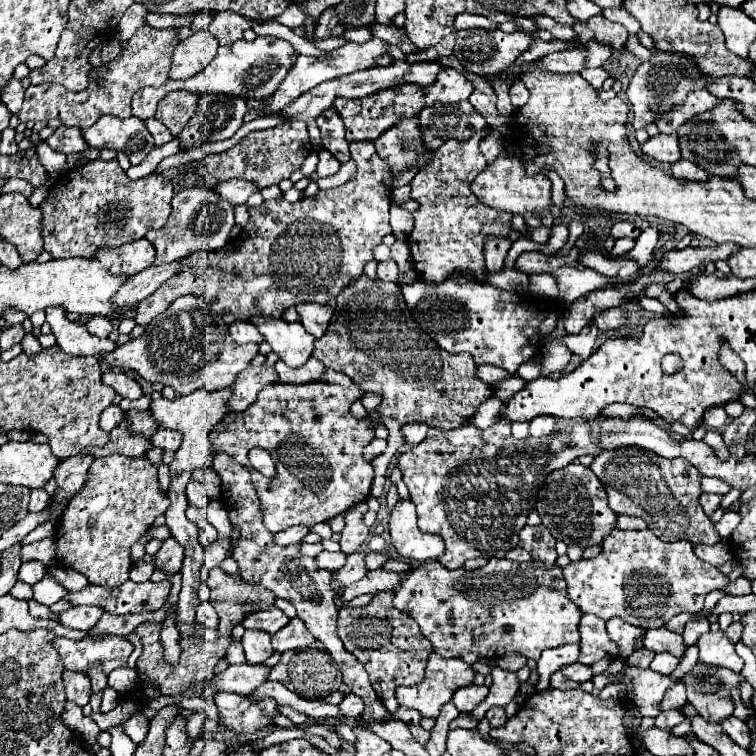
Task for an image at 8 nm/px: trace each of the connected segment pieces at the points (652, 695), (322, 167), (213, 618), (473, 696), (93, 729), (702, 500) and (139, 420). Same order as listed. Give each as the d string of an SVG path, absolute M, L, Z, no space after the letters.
M625 666L624 680L628 697L637 704L641 716L655 718L659 716L659 704L663 700L663 694L667 688L675 684L671 676L653 672L653 670L639 670L639 668L629 668Z
M319 150L319 164L317 164L317 174L321 178L325 176L333 176L339 170L339 162L335 160L335 156L331 156L331 152L327 150Z
M201 602L201 604L199 604L199 608L197 608L197 618L199 618L199 622L203 622L207 628L217 630L219 618L217 618L217 612L213 610L213 606L211 606L209 602Z
M477 684L463 686L453 694L453 704L461 712L471 712L487 696L487 692L489 692L489 688L485 684L481 684L481 686L477 686Z
M71 702L65 704L63 718L65 718L65 724L67 724L69 728L73 728L73 730L77 730L77 732L83 734L83 738L91 744L89 750L95 754L95 752L99 750L99 746L95 744L95 738L97 738L97 734L99 734L99 726L97 726L91 718L83 716L81 708L79 708L77 704L71 704Z
M701 494L699 496L699 504L703 506L703 512L707 516L711 516L719 508L719 502L721 502L721 496L719 494Z
M131 410L131 412L127 412L127 416L129 416L131 424L135 424L135 428L131 428L131 430L133 430L135 434L143 434L145 438L151 438L151 434L159 428L147 410L145 410L145 412Z

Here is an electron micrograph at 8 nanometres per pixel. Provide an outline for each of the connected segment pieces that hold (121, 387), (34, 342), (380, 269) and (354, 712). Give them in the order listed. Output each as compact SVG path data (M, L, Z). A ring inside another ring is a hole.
M105 372L103 374L103 384L111 386L115 390L115 394L119 394L123 398L129 398L129 400L137 400L137 398L143 396L141 386L131 376L127 376L125 372Z
M27 334L27 336L23 338L21 346L23 346L23 350L25 350L27 354L39 354L39 352L43 350L41 344L39 344L39 340L37 340L33 334Z
M387 260L387 262L379 262L377 266L377 274L379 274L379 280L389 280L389 282L397 282L397 276L399 276L399 268L393 260Z
M347 694L343 698L343 702L339 704L339 710L343 712L343 716L359 716L363 712L363 700L359 700L359 696L355 694Z

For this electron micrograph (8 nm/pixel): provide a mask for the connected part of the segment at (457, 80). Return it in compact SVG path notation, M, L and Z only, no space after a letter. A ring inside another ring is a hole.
M443 66L439 70L435 84L429 84L423 88L423 102L425 106L435 104L437 100L443 104L459 104L461 100L469 98L471 90L473 86L463 74L459 74L451 66Z

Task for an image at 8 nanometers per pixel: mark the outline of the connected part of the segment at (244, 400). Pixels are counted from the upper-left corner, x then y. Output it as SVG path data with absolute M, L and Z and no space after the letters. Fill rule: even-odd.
M247 368L243 374L235 378L235 382L229 386L231 390L231 400L227 402L231 412L243 412L247 406L253 404L257 398L259 390L263 390L267 384L279 382L277 374L273 368Z

